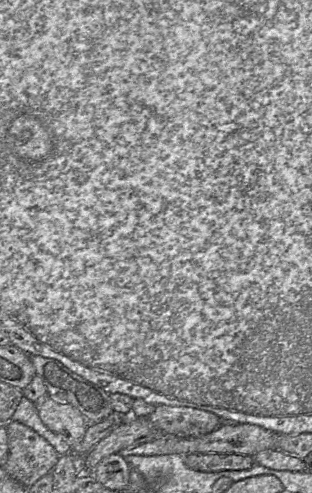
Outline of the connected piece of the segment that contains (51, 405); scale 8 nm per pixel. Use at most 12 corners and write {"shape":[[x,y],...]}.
{"shape":[[49,396],[35,406],[46,427],[68,439],[71,452],[87,421]]}

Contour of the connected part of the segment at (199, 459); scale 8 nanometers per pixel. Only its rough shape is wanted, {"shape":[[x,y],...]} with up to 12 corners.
{"shape":[[192,453],[184,462],[200,472],[248,470],[253,457]]}

